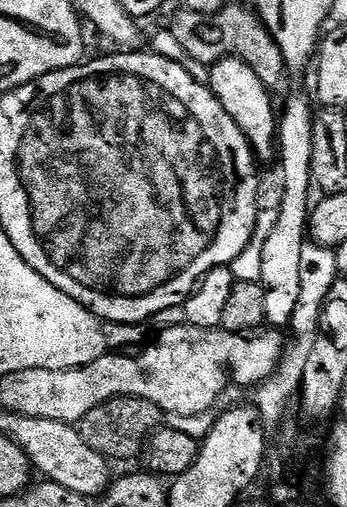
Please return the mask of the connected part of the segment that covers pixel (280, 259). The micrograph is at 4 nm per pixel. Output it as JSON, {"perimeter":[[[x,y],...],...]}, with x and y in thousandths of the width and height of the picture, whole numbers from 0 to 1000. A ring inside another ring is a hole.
{"perimeter":[[[841,193],[830,211],[813,217],[801,237],[801,321],[807,343],[818,349],[818,377],[801,398],[801,442],[778,458],[755,489],[755,529],[749,566],[767,584],[767,637],[775,645],[839,639],[847,611],[867,582],[867,499],[893,454],[893,396],[888,381],[902,381],[893,308],[905,308],[899,243],[905,239],[902,203],[876,193]]]}

